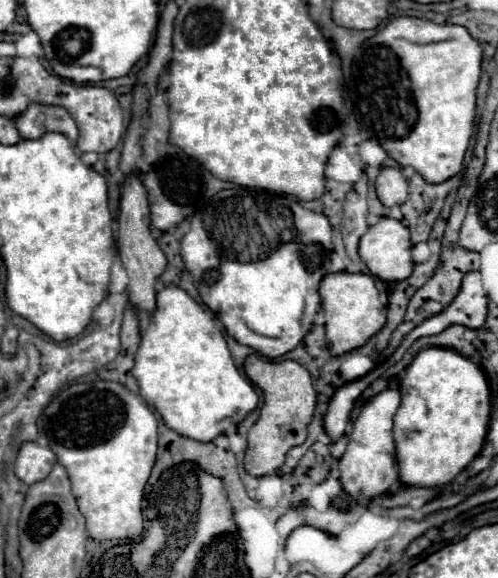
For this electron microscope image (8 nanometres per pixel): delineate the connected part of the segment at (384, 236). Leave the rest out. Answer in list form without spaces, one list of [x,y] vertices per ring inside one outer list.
[[[381,217],[369,231],[361,237],[359,243],[359,255],[369,267],[371,275],[383,279],[383,281],[403,281],[413,273],[413,259],[411,259],[411,239],[409,239],[409,229],[391,217]]]

